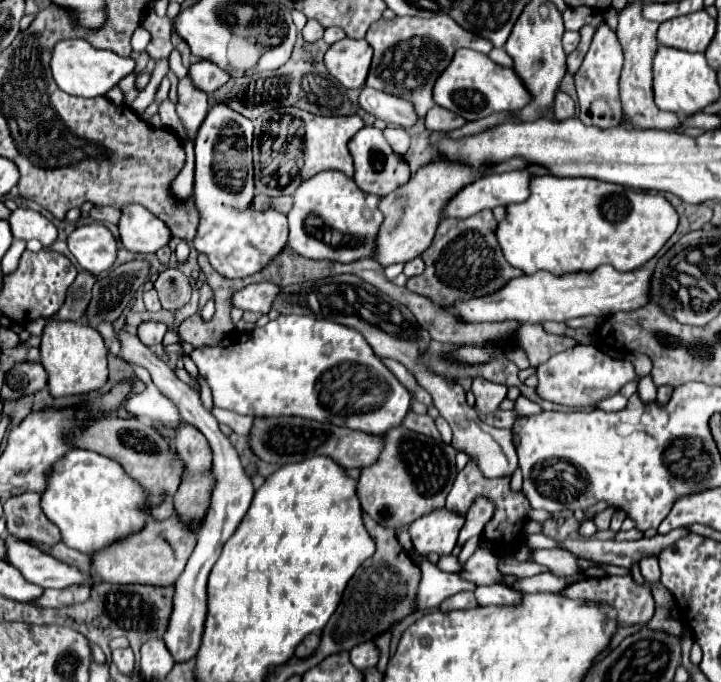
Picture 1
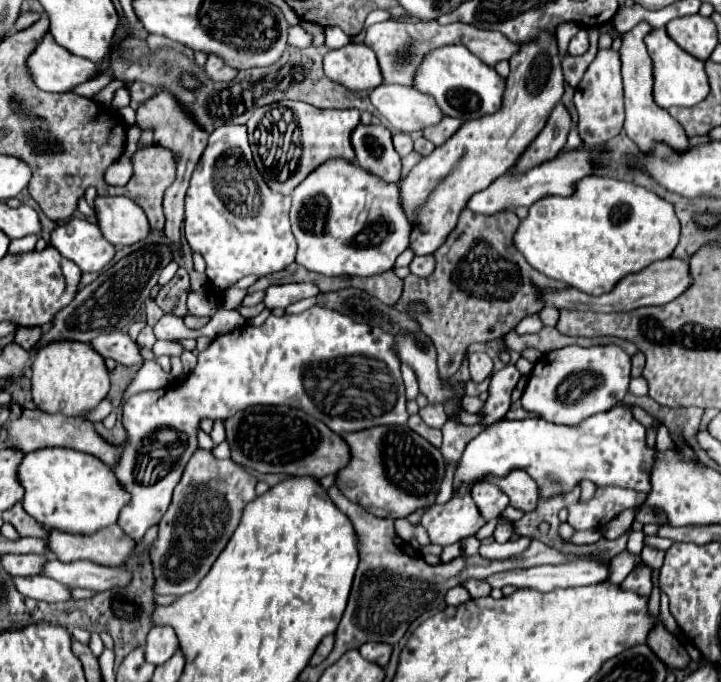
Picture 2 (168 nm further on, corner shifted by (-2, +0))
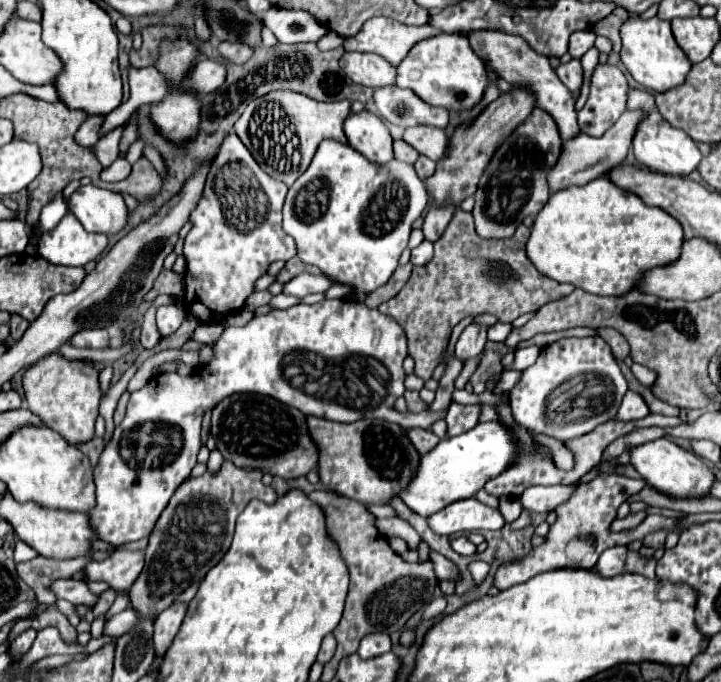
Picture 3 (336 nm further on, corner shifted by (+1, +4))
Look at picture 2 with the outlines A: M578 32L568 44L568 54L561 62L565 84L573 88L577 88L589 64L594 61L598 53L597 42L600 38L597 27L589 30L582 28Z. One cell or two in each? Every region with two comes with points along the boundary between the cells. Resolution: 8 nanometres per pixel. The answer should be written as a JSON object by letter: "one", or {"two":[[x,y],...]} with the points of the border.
{"A":{"two":[[588,30],[588,48],[582,54],[568,54]]}}

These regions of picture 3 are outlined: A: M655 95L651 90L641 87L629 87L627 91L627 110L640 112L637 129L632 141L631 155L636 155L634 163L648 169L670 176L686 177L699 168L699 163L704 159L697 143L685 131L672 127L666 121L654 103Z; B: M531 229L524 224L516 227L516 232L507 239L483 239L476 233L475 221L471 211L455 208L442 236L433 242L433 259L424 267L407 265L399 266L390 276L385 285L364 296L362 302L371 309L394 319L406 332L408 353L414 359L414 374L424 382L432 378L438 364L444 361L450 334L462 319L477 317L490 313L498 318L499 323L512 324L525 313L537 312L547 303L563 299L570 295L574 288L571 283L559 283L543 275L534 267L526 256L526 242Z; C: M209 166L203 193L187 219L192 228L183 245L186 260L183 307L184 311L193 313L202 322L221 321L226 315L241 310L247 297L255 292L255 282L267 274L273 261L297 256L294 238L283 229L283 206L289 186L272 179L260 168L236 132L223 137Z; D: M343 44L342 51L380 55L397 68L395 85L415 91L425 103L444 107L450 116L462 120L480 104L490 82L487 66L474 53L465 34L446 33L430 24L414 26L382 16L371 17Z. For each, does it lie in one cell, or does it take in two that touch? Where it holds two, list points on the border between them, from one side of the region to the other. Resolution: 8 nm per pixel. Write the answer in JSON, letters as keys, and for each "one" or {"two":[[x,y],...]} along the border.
{"A":"one","B":{"two":[[413,266],[407,281],[398,292],[376,307]]},"C":"one","D":{"two":[[442,32],[421,39],[403,57],[397,64],[397,67]]}}

